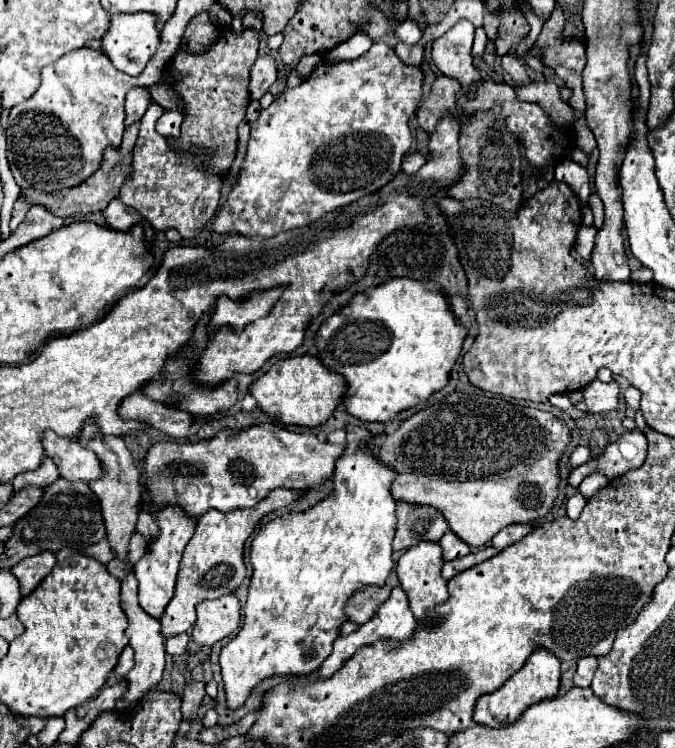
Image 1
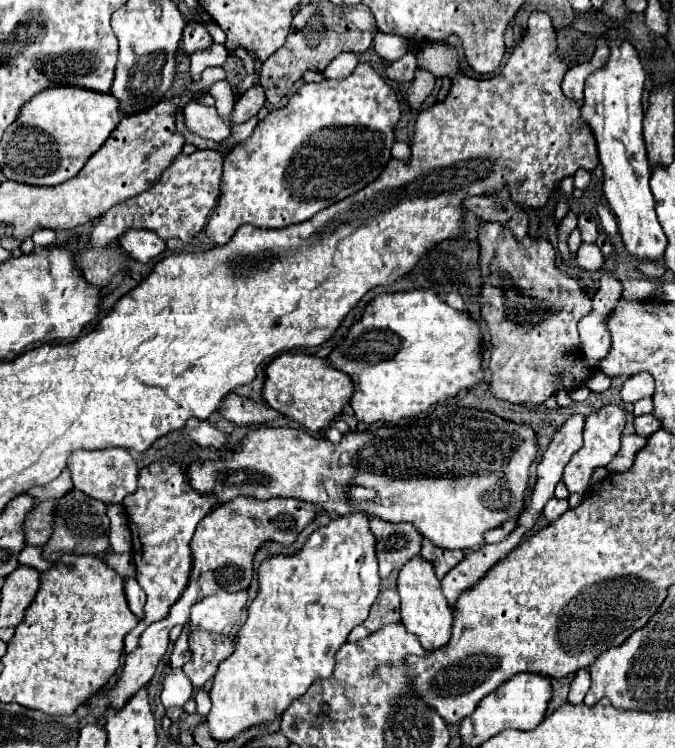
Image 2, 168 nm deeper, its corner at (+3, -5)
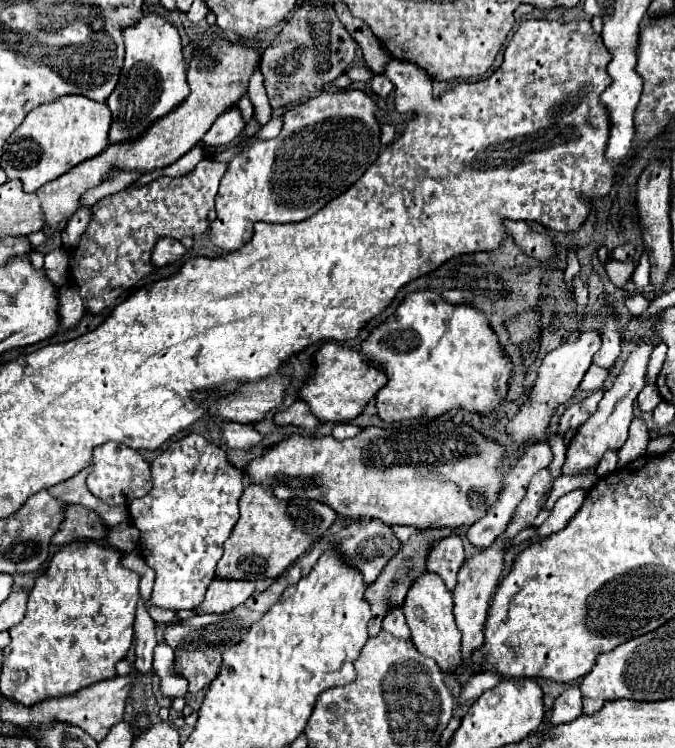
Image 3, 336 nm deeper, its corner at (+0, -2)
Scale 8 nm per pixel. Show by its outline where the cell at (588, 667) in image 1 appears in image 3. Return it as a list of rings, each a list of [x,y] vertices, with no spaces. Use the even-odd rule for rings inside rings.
[[[568,688],[566,692],[562,692],[552,706],[552,716],[550,716],[550,724],[566,724],[576,720],[582,714],[582,694],[580,688]]]

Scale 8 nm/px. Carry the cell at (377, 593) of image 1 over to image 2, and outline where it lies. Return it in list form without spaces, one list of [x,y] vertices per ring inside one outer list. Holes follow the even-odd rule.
[[[385,589],[379,593],[379,597],[377,597],[375,605],[371,607],[369,617],[365,619],[363,625],[373,633],[379,627],[399,621],[399,619],[401,619],[399,617],[399,595],[395,589]]]

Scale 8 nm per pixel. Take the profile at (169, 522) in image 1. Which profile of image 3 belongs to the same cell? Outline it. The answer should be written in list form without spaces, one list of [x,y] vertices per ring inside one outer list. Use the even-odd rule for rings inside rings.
[[[190,434],[178,442],[172,442],[152,462],[152,482],[154,488],[148,496],[128,504],[130,518],[140,530],[138,548],[142,550],[146,564],[156,572],[152,602],[174,612],[182,608],[196,610],[196,604],[204,600],[204,592],[214,578],[216,564],[222,556],[222,546],[238,520],[238,498],[244,492],[244,476],[228,462],[228,456],[222,448],[210,444],[198,434]]]

